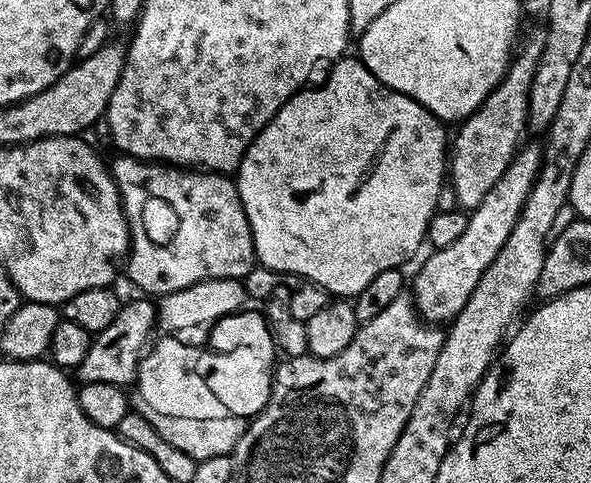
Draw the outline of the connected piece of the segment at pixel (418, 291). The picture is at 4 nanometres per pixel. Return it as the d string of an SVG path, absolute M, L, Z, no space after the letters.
M526 144L518 148L513 161L503 171L499 183L487 191L483 203L469 213L469 226L451 247L433 249L430 257L421 265L417 278L411 281L413 304L420 316L429 323L451 323L467 307L467 299L475 291L479 279L487 271L487 267L499 255L501 248L507 243L507 235L515 227L525 206L531 187L537 182L537 174L541 172L542 146Z

